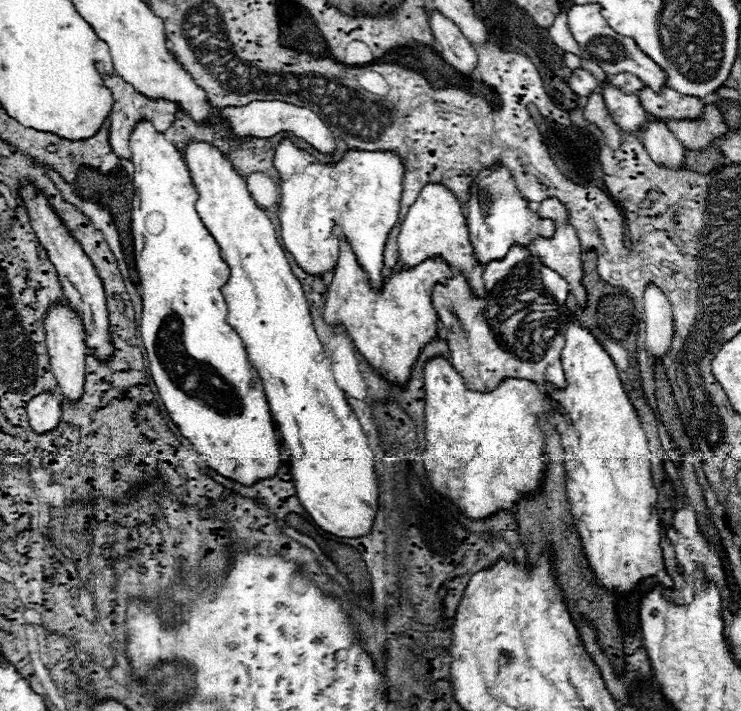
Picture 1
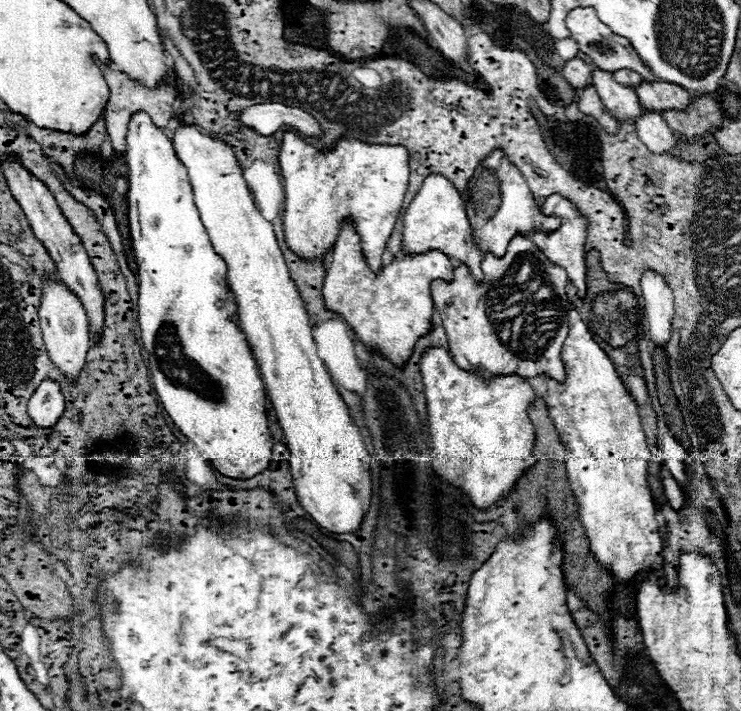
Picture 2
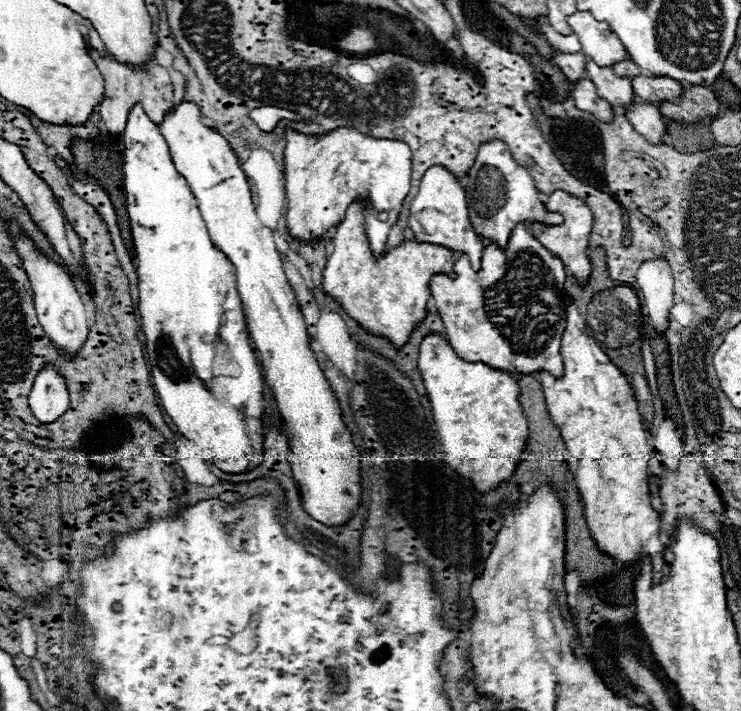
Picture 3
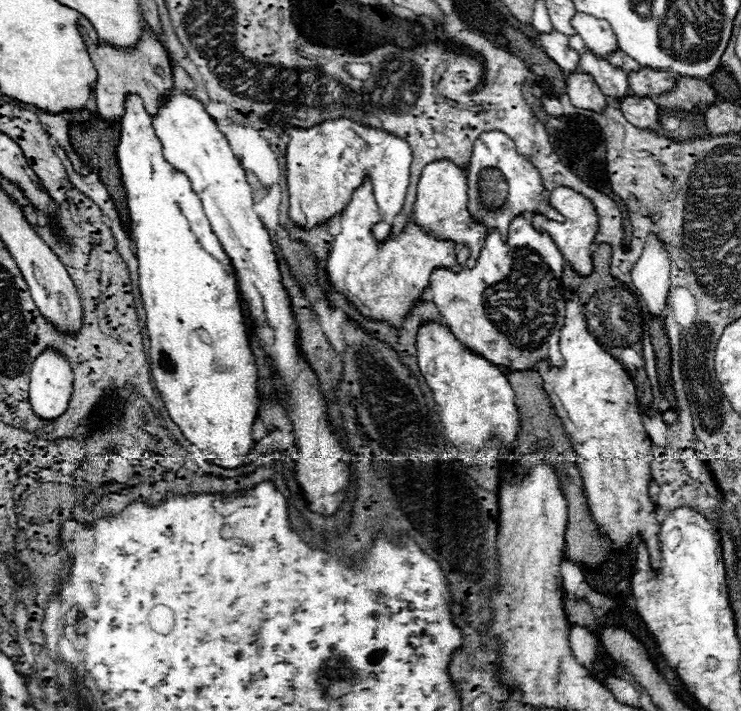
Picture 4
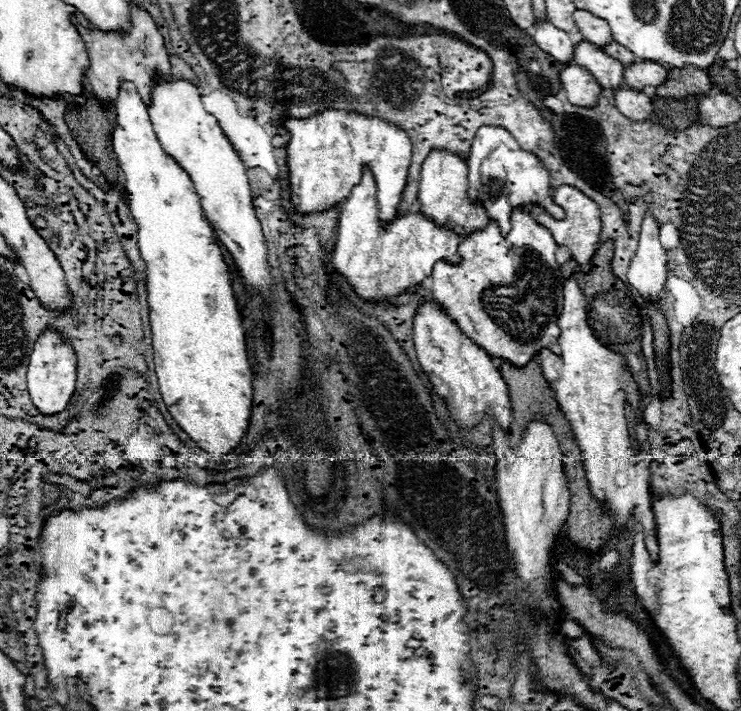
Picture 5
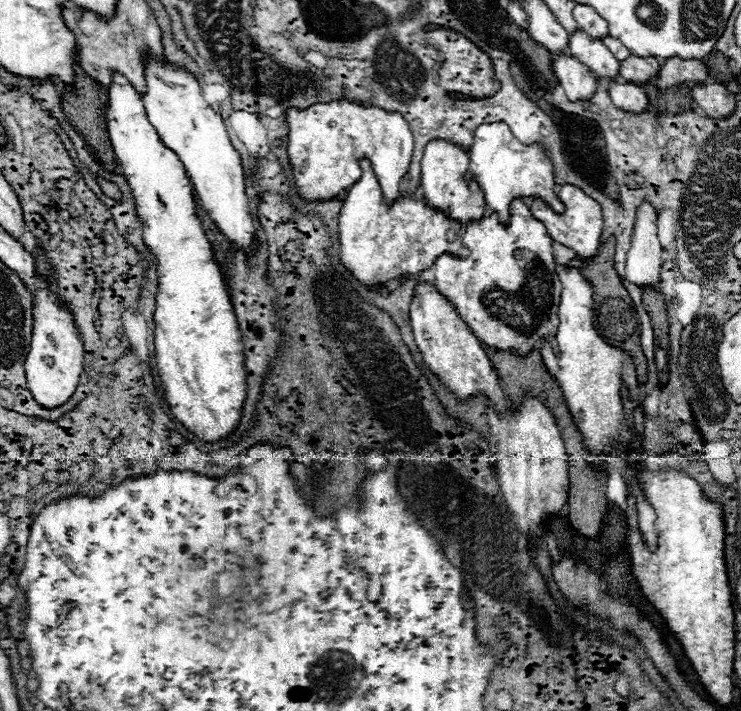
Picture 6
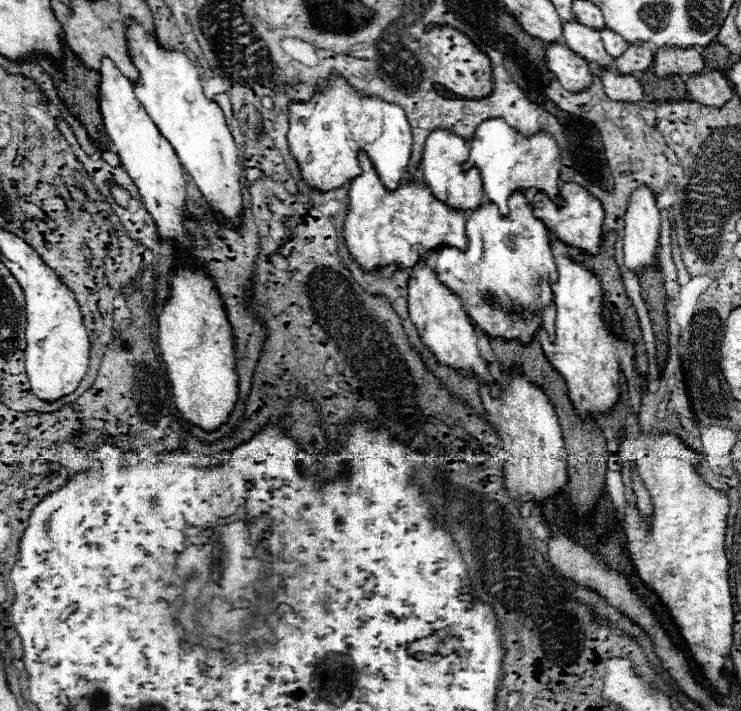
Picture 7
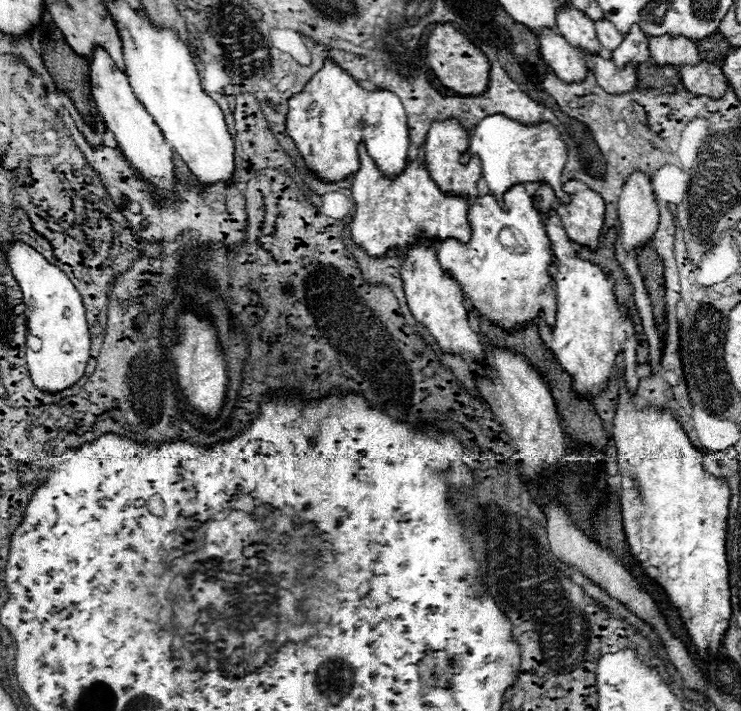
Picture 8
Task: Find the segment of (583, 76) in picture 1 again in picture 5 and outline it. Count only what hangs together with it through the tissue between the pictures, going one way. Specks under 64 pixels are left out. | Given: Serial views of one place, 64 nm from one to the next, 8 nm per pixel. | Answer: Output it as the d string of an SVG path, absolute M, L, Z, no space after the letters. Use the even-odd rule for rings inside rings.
M550 20L534 22L534 30L536 30L534 42L536 42L544 52L548 52L550 56L554 56L556 62L564 64L564 62L570 62L570 60L572 60L574 42L570 40L568 32L556 28Z

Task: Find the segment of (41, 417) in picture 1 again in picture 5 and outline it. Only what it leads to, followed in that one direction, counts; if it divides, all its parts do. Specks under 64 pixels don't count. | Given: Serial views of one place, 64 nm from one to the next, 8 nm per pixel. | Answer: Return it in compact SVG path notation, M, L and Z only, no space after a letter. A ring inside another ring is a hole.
M44 330L42 336L38 336L34 342L34 350L28 360L28 392L34 406L42 414L56 414L68 406L68 400L76 388L76 370L78 360L72 344L64 340L56 330Z

